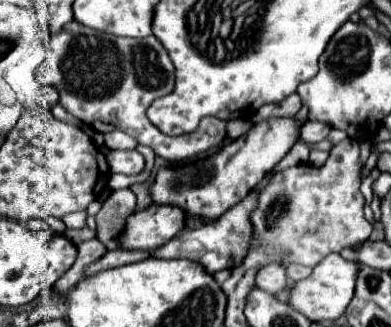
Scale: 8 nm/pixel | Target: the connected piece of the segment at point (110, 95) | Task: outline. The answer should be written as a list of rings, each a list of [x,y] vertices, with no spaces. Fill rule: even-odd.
[[[71,21],[51,39],[49,53],[35,69],[35,77],[41,85],[55,87],[61,97],[59,103],[85,125],[97,129],[99,121],[101,125],[121,129],[139,143],[153,147],[167,161],[192,161],[201,151],[217,149],[225,141],[225,121],[213,117],[205,117],[197,131],[181,137],[169,137],[147,121],[147,107],[171,93],[175,83],[175,67],[161,41],[153,35],[141,39],[117,37]]]

